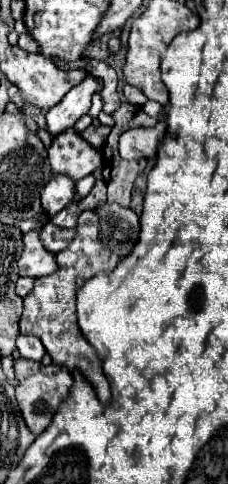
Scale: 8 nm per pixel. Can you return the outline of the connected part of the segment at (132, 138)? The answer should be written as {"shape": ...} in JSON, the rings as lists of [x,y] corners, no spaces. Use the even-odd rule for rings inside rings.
{"shape":[[[159,122],[153,128],[131,128],[119,138],[119,154],[125,160],[153,160],[157,146],[165,134],[165,124]]]}

